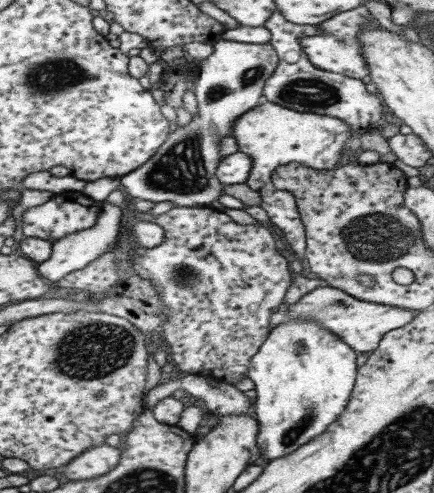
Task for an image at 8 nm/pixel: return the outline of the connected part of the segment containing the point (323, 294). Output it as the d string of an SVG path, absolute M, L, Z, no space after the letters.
M329 284L324 287L316 287L306 293L297 303L288 306L285 313L280 316L282 322L298 318L318 320L322 326L336 332L346 340L349 346L362 354L378 350L380 342L383 341L383 337L387 333L407 326L408 323L416 319L418 314L417 311L357 299L355 296L349 295L348 292Z

